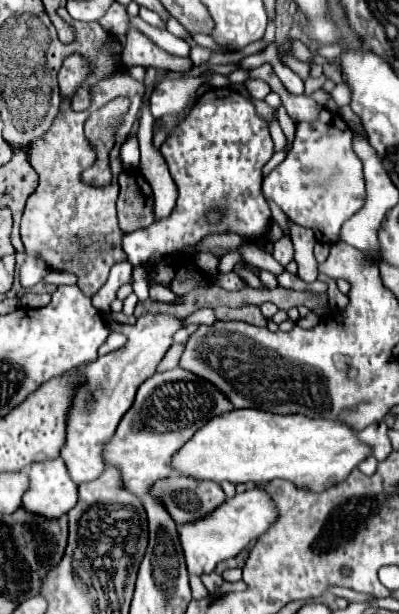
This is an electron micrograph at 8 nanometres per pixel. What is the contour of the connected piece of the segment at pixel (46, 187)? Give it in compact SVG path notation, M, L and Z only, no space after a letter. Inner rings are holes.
M71 54L59 68L57 78L61 88L61 110L57 120L49 128L49 132L45 132L45 136L41 136L39 140L33 140L27 148L27 156L29 156L27 160L33 166L33 170L39 174L39 182L37 190L29 196L21 218L21 240L25 244L27 254L41 258L52 270L73 272L77 276L77 286L89 298L95 296L97 290L107 282L111 266L127 260L127 254L121 248L121 240L125 232L119 228L117 212L115 212L115 202L119 194L117 176L123 170L119 150L125 140L117 140L115 148L111 150L111 168L113 168L111 186L103 186L103 188L87 186L81 182L81 172L93 166L97 154L89 146L83 126L87 116L93 110L99 110L101 106L105 106L117 96L127 96L131 100L131 108L125 114L121 126L131 130L139 116L139 108L145 94L145 86L141 82L135 82L125 70L121 70L113 78L103 80L93 88L93 100L89 110L73 112L69 100L77 92L79 84L83 84L91 76L93 68L95 66L79 54Z

